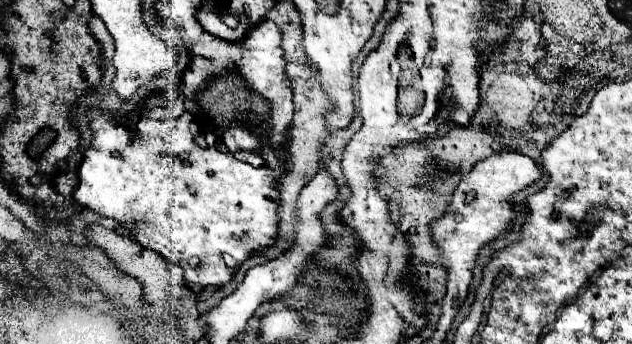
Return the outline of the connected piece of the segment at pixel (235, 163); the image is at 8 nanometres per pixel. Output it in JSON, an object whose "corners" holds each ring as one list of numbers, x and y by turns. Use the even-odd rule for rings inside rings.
{"corners":[[105,112,101,116,89,116,91,118,91,130,93,130,93,144,91,148,85,152,85,158,83,158,83,164,77,172,77,178,79,178,79,184,73,192,73,198,81,204,81,206,87,206,95,212,99,212,101,216,105,218,115,218,117,222,121,222,123,226,127,226,131,232,133,232,133,238,143,246,143,248,149,248,149,250,155,250,157,254,161,254,165,260,169,260,171,264,177,264,185,270,185,280,189,284,189,288,195,292,195,294,201,294,203,290,207,288,221,288,227,284,227,264,223,260,225,254,231,254,235,260,239,262,245,262,247,258,251,258,255,252,261,252,269,246,275,244,275,238,277,238,277,232,279,232,279,218,277,218,277,208,279,208,279,190,277,190,277,178,281,174,283,168,253,168,251,164,247,162,241,162,237,160,231,152,221,152,219,146,215,144,223,144,223,134,219,134,219,128,215,126,209,126,209,124,203,124,201,120,197,120,193,114,189,112,183,112,181,116,177,118,169,118,169,120,151,120,151,118,129,118,122,123,117,122,115,116,105,116],[135,125,138,129,137,136,135,136,135,142,133,136,131,136,131,130,129,126],[195,136,203,138,205,140,205,148,201,148,197,142,195,142]]}

